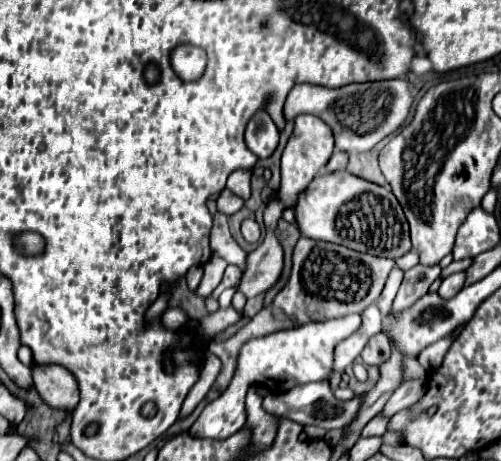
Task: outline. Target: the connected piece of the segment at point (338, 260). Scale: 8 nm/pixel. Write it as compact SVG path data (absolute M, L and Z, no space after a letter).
M300 237L300 241L294 247L290 277L288 277L286 285L282 287L282 291L274 297L274 301L268 307L264 307L258 315L254 315L252 321L248 325L244 325L228 341L208 345L208 349L222 359L224 367L206 397L210 401L216 399L230 385L234 371L236 371L240 347L248 339L262 337L272 331L280 331L280 329L288 329L288 327L300 327L300 325L312 323L312 321L326 321L326 319L344 317L350 313L362 313L368 305L372 305L378 299L378 295L382 293L382 289L386 285L388 273L394 269L394 265L396 263L392 259L358 253L358 251L352 251L352 249L348 249L344 245L336 245L336 243L312 241L312 239Z

